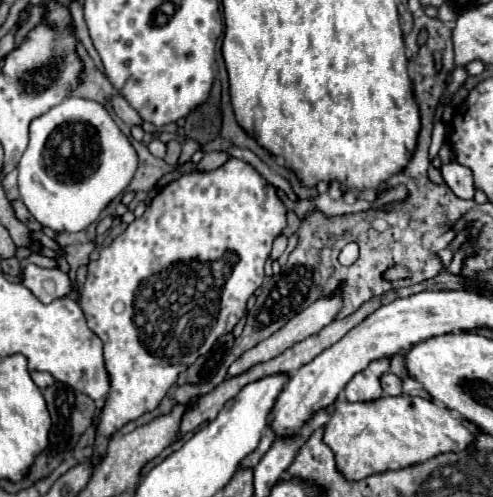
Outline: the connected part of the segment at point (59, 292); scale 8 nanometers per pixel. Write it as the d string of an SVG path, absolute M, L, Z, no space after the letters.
M28 263L20 273L22 285L28 287L34 297L42 303L50 303L54 299L66 297L70 291L70 279L66 273L58 269L44 269L34 263Z

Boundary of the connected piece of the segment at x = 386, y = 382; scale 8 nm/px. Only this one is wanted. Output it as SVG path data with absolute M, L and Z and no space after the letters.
M386 373L382 379L382 389L384 389L384 395L402 395L402 379L398 375L392 375L392 373Z

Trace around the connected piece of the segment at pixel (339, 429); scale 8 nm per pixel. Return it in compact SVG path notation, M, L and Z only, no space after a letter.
M380 397L376 401L336 401L330 409L330 421L324 425L324 443L334 451L338 469L350 481L388 469L402 469L446 451L462 451L474 439L464 417L454 417L442 403L426 401L422 397Z

